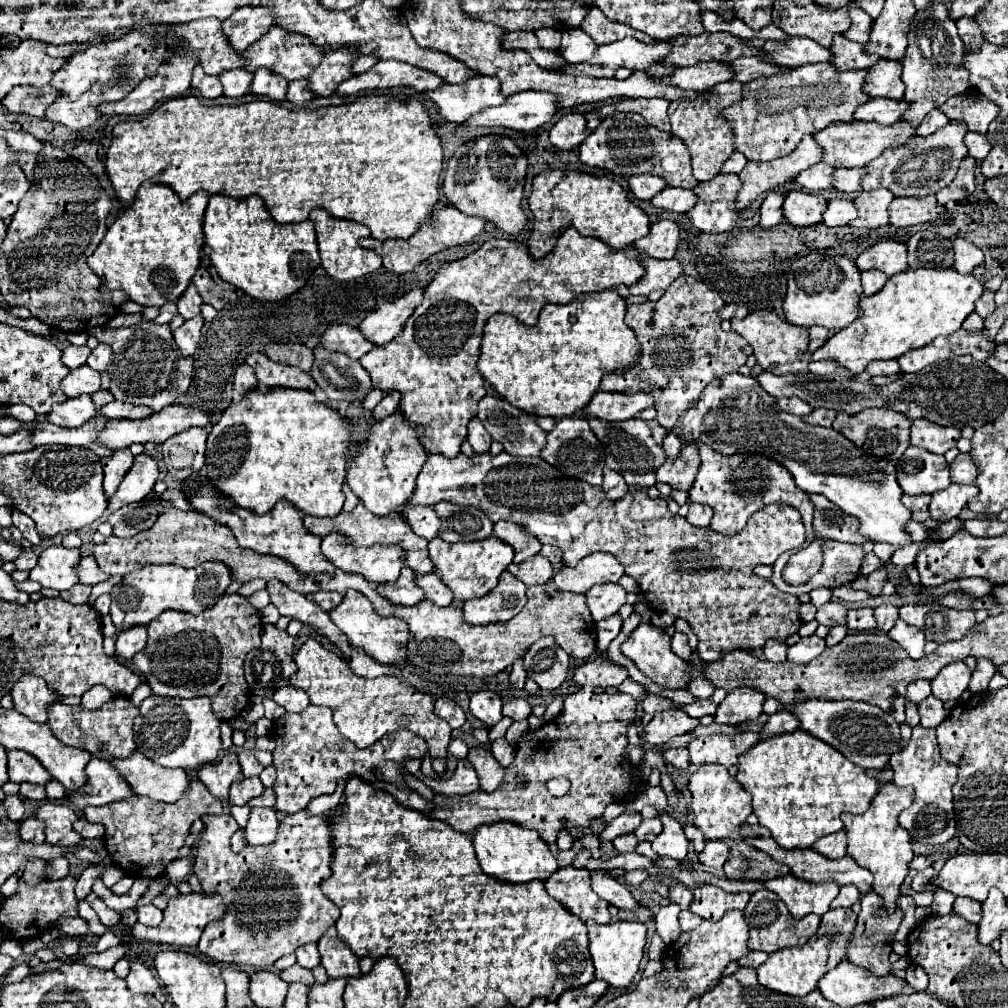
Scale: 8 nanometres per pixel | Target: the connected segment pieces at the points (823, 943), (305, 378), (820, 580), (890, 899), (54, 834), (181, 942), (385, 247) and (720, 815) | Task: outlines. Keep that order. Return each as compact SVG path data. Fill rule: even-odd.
M850 908L830 910L828 914L822 916L820 928L814 934L814 938L810 938L810 942L806 942L804 946L772 952L768 960L756 970L758 982L774 992L782 992L790 996L806 996L808 992L816 988L816 982L824 974L828 974L832 968L836 968L846 958L846 946L850 944L854 922L856 922L856 916L850 912Z
M250 352L246 364L254 368L258 382L264 386L284 386L284 388L310 390L310 392L316 390L316 382L308 372L284 364L274 364L260 352Z
M826 542L824 544L824 564L820 568L820 572L816 572L806 584L802 586L790 586L784 582L782 578L782 568L786 566L788 558L794 552L786 552L782 554L776 564L774 564L774 572L772 572L772 584L792 596L802 596L812 592L814 588L826 586L826 588L838 588L844 584L850 584L860 570L860 562L864 558L864 550L858 544L840 544L840 542Z
M880 782L880 790L870 802L864 814L842 814L844 830L848 834L848 854L874 874L874 892L884 898L884 908L888 912L896 910L896 900L900 898L900 886L908 874L908 862L914 858L912 840L906 828L898 824L898 814L912 804L912 788L898 788L892 782Z
M42 804L34 814L40 822L44 822L46 842L60 844L60 846L74 846L82 840L80 834L74 832L72 824L78 820L78 814L66 804Z
M188 892L188 894L178 894L174 898L170 898L168 908L164 910L164 920L156 926L156 928L136 928L136 924L132 926L134 938L140 940L154 940L154 942L164 942L164 944L172 944L172 946L196 946L200 940L202 930L206 928L208 922L222 918L222 914L226 912L226 904L222 902L220 894L206 894L206 892Z
M454 206L434 210L434 212L432 212L432 222L434 222L434 220L440 220L440 228L430 228L430 230L424 228L424 230L420 230L418 234L414 234L412 238L408 238L408 240L392 238L392 240L380 242L380 240L376 240L376 238L362 238L360 244L362 244L364 248L376 250L376 252L382 256L382 262L384 262L384 268L386 268L386 270L396 272L396 274L404 274L404 272L412 272L420 262L424 262L426 258L430 258L432 254L436 254L436 252L440 252L440 250L446 250L446 248L452 248L452 246L470 242L474 236L478 236L478 234L484 230L484 224L486 224L484 218L462 214L460 210L454 210Z
M704 764L690 776L688 790L692 792L692 812L694 824L704 832L708 840L724 840L732 832L738 832L744 820L752 814L752 796L744 786L728 774L724 766L718 764Z

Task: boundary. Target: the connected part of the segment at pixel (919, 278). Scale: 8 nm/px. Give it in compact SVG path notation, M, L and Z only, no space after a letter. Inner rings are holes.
M908 268L884 284L880 292L874 296L864 296L860 300L862 306L862 316L850 324L848 330L836 332L822 348L818 348L812 354L812 360L826 360L834 358L842 366L846 366L852 374L864 372L868 362L872 360L890 360L898 358L908 350L928 346L934 338L938 336L950 336L956 330L960 330L962 322L970 312L974 312L974 302L982 296L982 282L974 274L958 274L954 268Z

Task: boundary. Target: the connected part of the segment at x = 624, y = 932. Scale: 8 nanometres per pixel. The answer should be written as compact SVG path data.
M588 922L588 940L594 962L594 976L598 980L608 982L612 988L628 988L642 960L646 944L646 926L642 922L610 922L610 924Z

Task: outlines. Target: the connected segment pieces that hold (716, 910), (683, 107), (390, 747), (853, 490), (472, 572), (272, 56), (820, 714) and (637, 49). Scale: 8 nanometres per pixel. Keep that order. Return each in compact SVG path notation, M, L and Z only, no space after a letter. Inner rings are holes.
M700 884L694 890L694 900L690 904L690 910L700 918L716 922L722 918L726 910L744 910L748 900L750 900L748 892L728 894L720 886Z
M730 80L730 82L722 82L722 84L714 86L710 98L670 102L668 118L670 118L670 124L672 124L672 134L686 142L690 156L692 156L692 168L694 168L696 180L714 178L722 170L722 164L734 152L734 130L732 130L730 122L726 122L722 118L720 112L734 106L734 102L740 102L742 92L744 92L744 84ZM684 116L692 116L692 118L684 118Z
M310 704L306 710L298 714L284 712L276 720L272 736L276 740L272 764L278 770L278 780L274 784L276 810L284 814L306 808L306 804L316 796L334 794L338 782L352 774L364 778L366 782L386 782L398 788L408 788L406 762L414 758L424 760L424 756L428 754L426 742L406 728L390 732L384 738L380 738L374 746L360 750L350 740L342 738L336 724L332 722L332 712L328 710L328 706L314 704Z
M738 372L726 374L722 378L716 378L710 382L700 398L694 402L692 408L688 408L682 416L682 422L678 428L672 428L674 434L678 434L684 442L700 440L714 450L722 454L736 454L736 452L760 452L780 464L784 464L790 474L796 480L796 486L802 488L806 494L824 494L830 502L834 502L842 512L858 518L860 524L860 534L866 536L870 542L888 542L896 548L904 548L912 544L912 536L906 532L906 524L912 520L910 510L902 504L902 490L896 482L896 464L888 458L872 458L864 454L858 446L854 446L848 438L838 434L832 428L820 428L820 426L810 426L802 422L798 416L786 414L776 406L774 396L766 394L762 386L752 376L740 376ZM870 470L884 470L884 480L874 482L870 480Z
M488 536L478 542L458 542L458 544L448 544L440 538L434 538L430 540L428 550L430 560L436 566L436 572L440 574L442 582L452 590L454 600L464 602L486 596L498 584L498 576L508 568L508 564L512 564L514 558L514 550L496 536Z
M272 26L258 42L254 42L248 50L244 50L244 58L246 58L244 68L254 72L256 68L264 66L282 74L286 80L296 80L296 78L308 76L310 70L314 70L314 66L322 62L322 54L328 54L328 52L332 50L322 50L322 46L314 46L314 42L310 42L310 38L306 38L304 34L288 32L288 30L282 30L280 26Z
M768 698L764 702L762 712L776 714L778 710L788 710L790 714L794 714L800 720L802 730L834 746L850 762L858 764L864 770L882 770L888 764L890 756L902 750L900 724L894 722L894 718L884 710L880 710L878 706L866 702L850 702L850 700L826 702L820 698L810 698L810 702L794 702L794 706L774 702L774 698Z
M622 38L618 42L600 46L592 60L582 64L566 64L564 72L582 72L596 78L612 78L618 66L626 66L630 70L650 70L658 64L658 58L666 54L670 42L654 42L654 46L646 46L638 42L638 38Z

